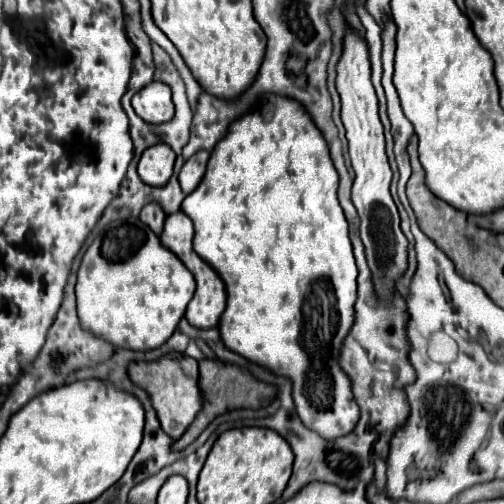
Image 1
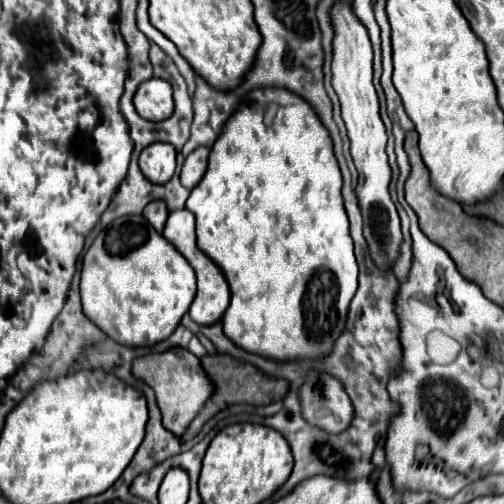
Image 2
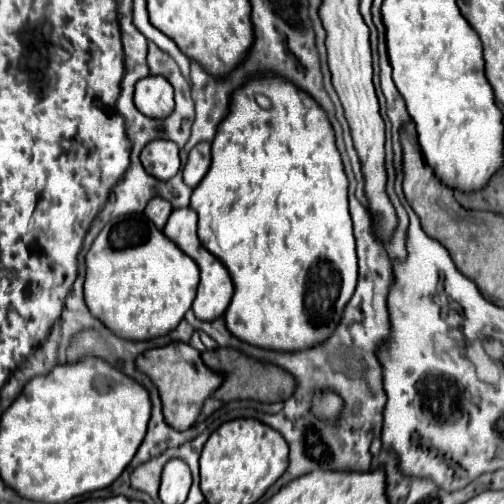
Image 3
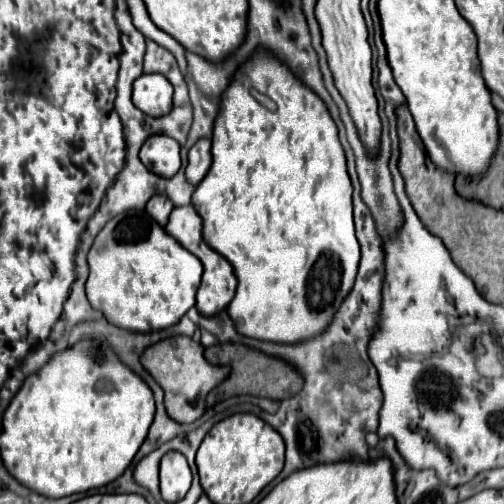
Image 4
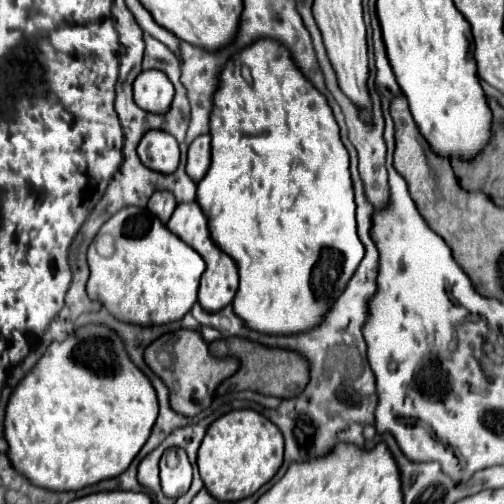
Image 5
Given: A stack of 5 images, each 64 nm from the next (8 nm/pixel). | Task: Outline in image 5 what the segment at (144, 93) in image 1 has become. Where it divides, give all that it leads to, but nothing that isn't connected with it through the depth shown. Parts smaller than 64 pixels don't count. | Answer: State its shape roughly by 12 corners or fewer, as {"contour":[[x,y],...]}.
{"contour":[[160,70],[134,80],[134,102],[152,114],[170,108],[174,86]]}

